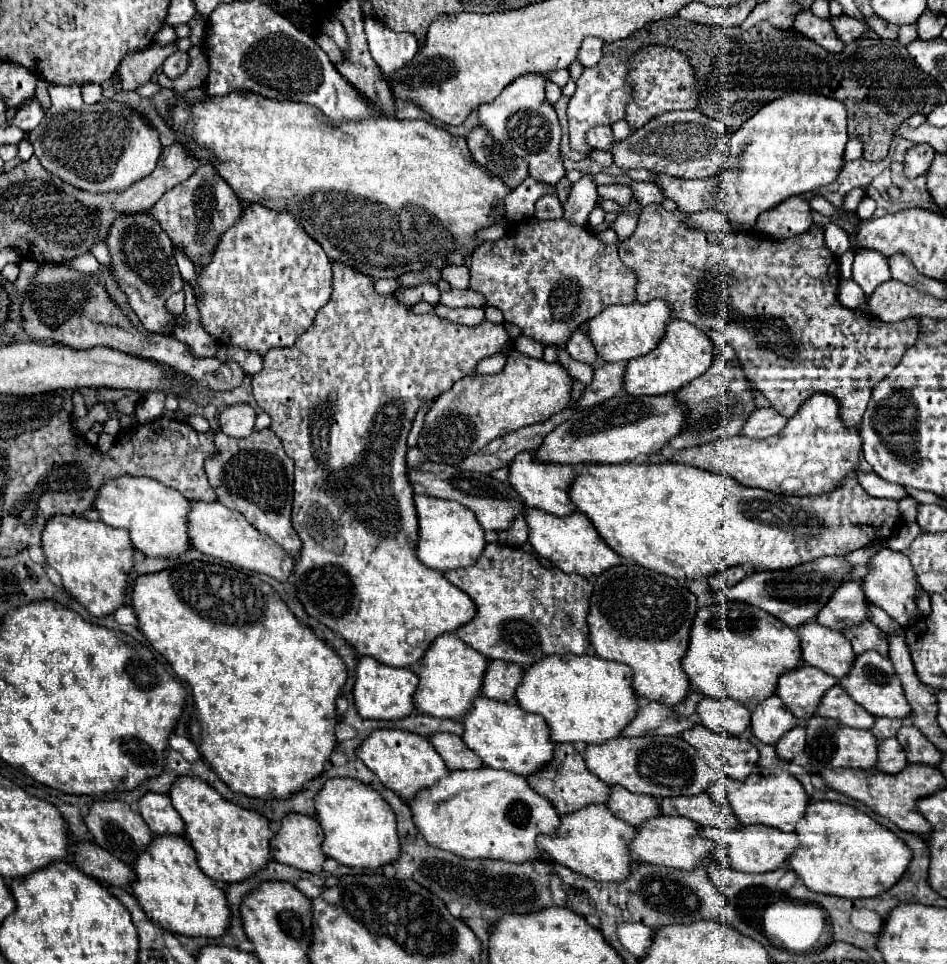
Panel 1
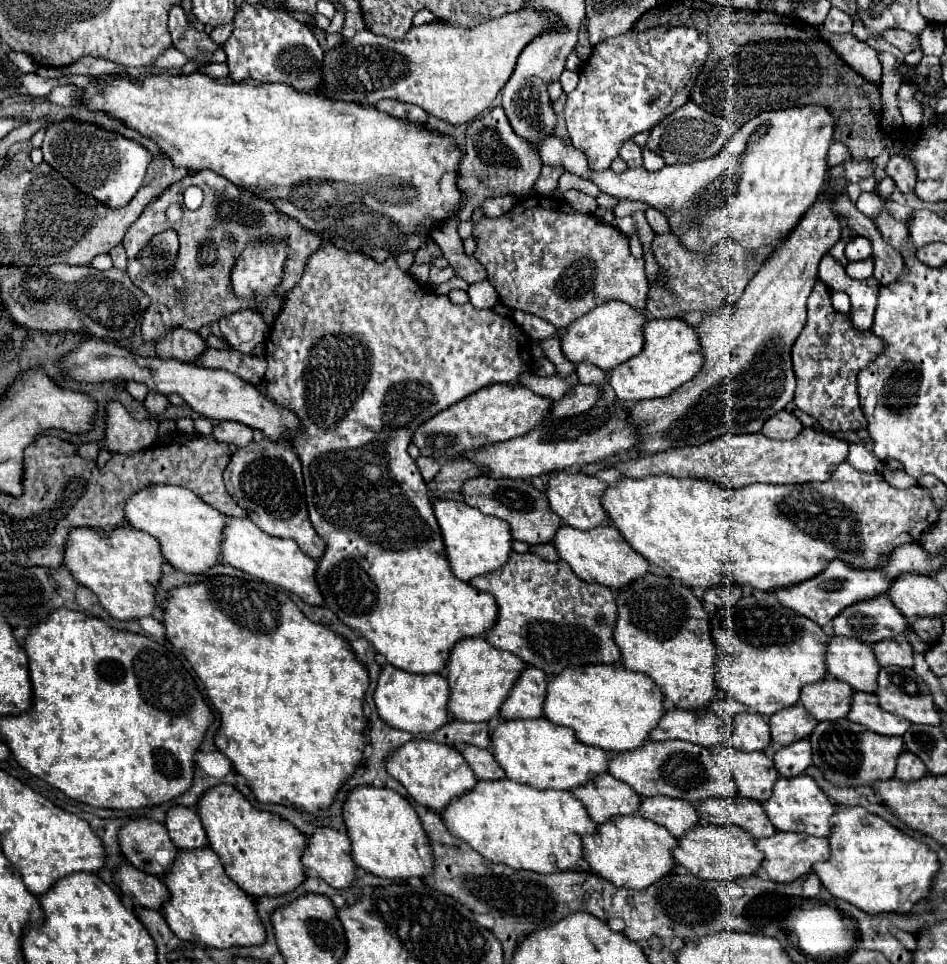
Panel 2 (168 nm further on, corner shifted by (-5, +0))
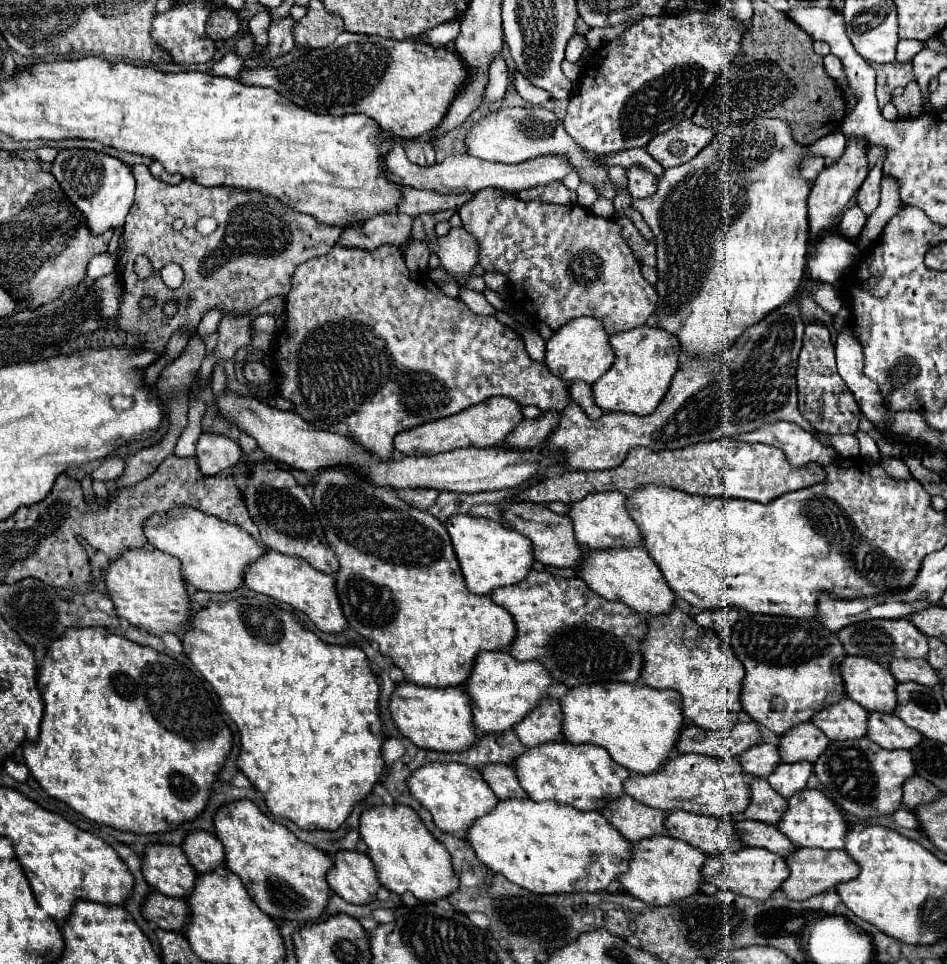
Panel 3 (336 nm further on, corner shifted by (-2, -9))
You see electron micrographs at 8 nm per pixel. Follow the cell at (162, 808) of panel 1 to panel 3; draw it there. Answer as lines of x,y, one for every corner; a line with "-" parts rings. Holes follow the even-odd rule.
189,831
181,849
197,873
207,873
223,865
223,845
209,831

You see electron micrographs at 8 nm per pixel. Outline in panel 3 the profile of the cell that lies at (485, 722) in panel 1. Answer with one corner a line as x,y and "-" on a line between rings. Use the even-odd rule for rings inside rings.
547,741
545,745
537,745
537,749
527,749
511,765
519,785
533,801
557,801
581,811
599,809
623,795
623,781
631,773
617,765
603,747
571,745
567,741

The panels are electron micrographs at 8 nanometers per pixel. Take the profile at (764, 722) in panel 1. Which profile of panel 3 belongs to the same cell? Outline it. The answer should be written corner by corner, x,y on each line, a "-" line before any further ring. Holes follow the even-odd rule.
805,721
779,737
779,755
785,763
795,761
815,763
827,745
829,745
827,735
811,721

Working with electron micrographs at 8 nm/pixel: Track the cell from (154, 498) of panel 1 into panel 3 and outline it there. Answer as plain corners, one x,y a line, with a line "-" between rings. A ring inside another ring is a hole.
179,505
173,507
169,513
157,513
157,515
149,517
149,521
145,521
145,537
159,551
165,551
165,553
177,557
181,561
183,579
201,591
217,591
217,593
223,591
225,593
225,591
233,591
233,589
241,587
247,563
263,555
263,547
237,525
229,525
227,521
221,521
219,517
205,515
199,509
189,509
189,507
179,507

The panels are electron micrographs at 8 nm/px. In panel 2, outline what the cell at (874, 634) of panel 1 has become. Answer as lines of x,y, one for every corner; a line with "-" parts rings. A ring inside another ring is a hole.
900,636
900,640
884,640
884,644
874,644
874,654
880,662
880,666
900,666
900,668
912,668
912,644

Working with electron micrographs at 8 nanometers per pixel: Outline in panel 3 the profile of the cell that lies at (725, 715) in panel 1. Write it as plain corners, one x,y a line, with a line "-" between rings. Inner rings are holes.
761,741
761,745
753,745
753,749
747,749
737,757
743,771
755,777
767,777
775,765
781,761
779,751
775,745

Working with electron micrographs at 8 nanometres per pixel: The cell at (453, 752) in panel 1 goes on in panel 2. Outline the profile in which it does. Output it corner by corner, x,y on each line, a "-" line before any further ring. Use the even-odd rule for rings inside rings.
464,746
462,756
466,756
468,764
472,766
478,780
502,780
506,778
506,772
496,762
494,754
490,750
482,750
476,746

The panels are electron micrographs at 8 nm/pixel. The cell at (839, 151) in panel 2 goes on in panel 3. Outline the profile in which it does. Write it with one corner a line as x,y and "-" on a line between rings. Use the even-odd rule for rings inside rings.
809,157
801,163
801,173
807,181
815,181
815,177
823,171
825,167
825,161
821,157

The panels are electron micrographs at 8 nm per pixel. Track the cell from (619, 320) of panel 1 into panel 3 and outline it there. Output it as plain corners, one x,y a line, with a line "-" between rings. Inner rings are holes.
577,317
573,321
567,321
547,341
545,363
549,371
561,377
563,381
593,383
611,369
613,361
615,361
615,355
613,355
613,347
609,345
609,335
605,333
605,327
601,325
601,321
597,321
595,317

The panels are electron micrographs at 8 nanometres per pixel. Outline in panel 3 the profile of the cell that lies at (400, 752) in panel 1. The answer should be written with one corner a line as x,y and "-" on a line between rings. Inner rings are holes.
435,761
433,765
423,765
405,783
409,785
409,793
413,793
413,797
431,813
433,823
447,833
465,831
477,817
489,813
499,801
489,785
483,781
481,773
461,763

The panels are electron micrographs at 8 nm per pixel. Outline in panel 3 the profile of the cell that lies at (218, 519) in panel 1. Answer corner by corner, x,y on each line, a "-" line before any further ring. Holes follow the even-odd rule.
263,547
261,559
251,561
247,565
247,571
243,575
243,585
253,589
255,593
269,595
281,603
291,605
297,611
303,611
315,623
315,627
325,633
337,633
347,627
347,621
343,617
341,605
335,593
335,577
313,569
305,559
283,555

